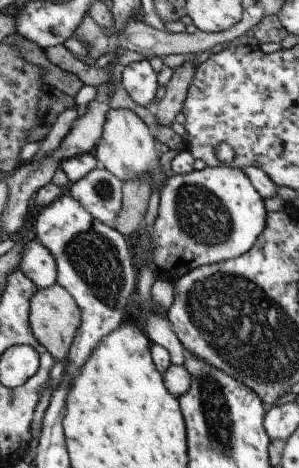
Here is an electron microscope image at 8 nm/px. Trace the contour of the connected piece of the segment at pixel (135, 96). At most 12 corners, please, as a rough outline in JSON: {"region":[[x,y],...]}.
{"region":[[148,60],[122,68],[119,86],[145,106],[157,92]]}

